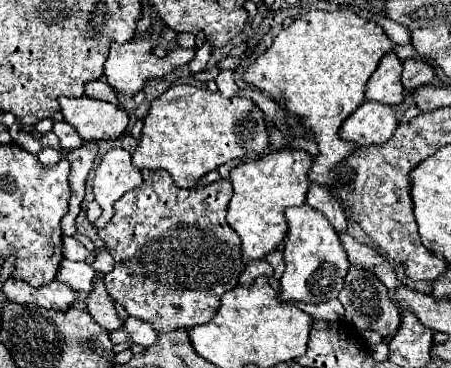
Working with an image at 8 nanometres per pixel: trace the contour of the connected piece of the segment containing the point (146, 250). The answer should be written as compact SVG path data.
M165 169L153 171L135 191L115 201L115 215L97 231L113 255L113 269L105 275L107 293L121 303L131 317L151 323L155 331L169 333L175 329L191 329L207 323L219 309L221 295L237 285L245 265L241 261L241 239L225 221L233 187L227 179L219 179L203 189L181 189Z

